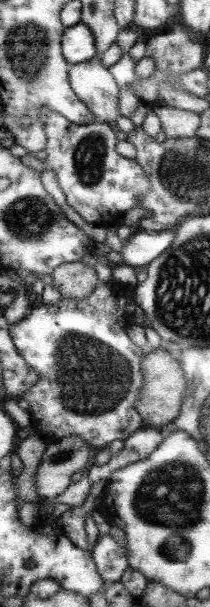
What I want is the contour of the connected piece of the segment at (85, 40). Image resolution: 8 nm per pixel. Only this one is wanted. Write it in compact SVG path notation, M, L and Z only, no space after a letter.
M79 22L63 29L61 35L61 53L68 65L89 61L95 55L93 34Z

